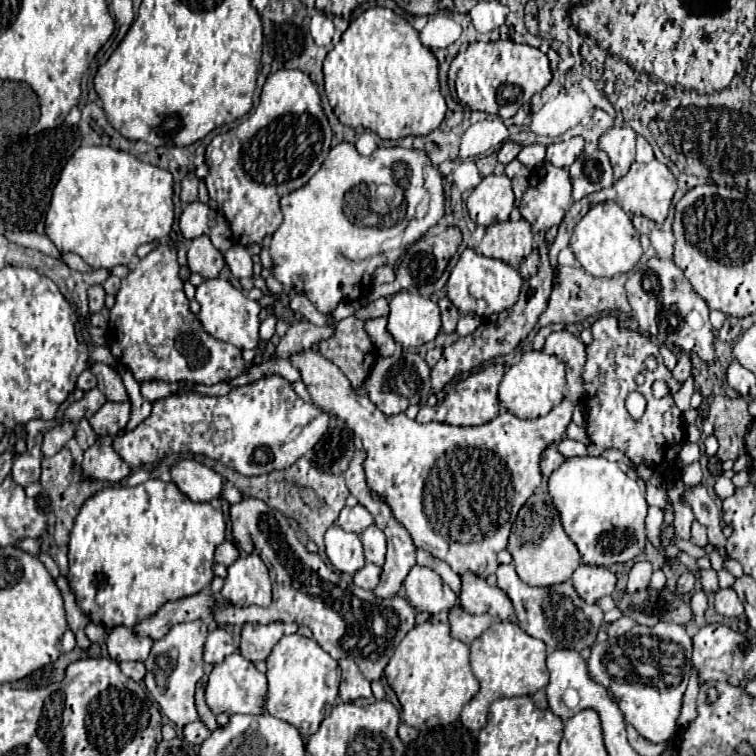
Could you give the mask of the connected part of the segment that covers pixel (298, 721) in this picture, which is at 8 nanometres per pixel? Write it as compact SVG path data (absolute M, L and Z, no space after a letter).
M299 633L285 635L267 657L267 695L265 711L277 719L293 725L301 737L311 737L321 727L323 719L331 713L335 699L339 695L341 669L337 661L325 653L313 639Z

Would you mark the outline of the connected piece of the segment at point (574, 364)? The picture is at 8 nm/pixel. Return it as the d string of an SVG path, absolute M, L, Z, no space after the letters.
M559 329L547 337L543 351L549 355L557 355L565 363L567 387L569 387L567 397L573 403L579 403L585 395L581 373L583 373L585 361L587 361L587 347L583 345L583 341L579 337L575 337L571 331Z

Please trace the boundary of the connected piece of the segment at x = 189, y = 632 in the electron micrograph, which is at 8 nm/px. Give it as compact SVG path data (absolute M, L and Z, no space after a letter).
M197 619L191 623L179 623L171 627L171 631L153 643L149 659L145 663L147 675L145 685L153 699L161 705L163 715L171 715L171 721L181 729L187 723L197 719L195 711L195 685L203 677L203 643L207 639L207 625Z

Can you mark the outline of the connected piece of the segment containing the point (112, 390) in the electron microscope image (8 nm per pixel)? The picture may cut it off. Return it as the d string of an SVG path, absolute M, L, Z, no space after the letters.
M97 363L91 369L99 381L97 389L107 397L107 401L129 401L129 395L125 391L125 385L121 381L121 377L107 365Z

